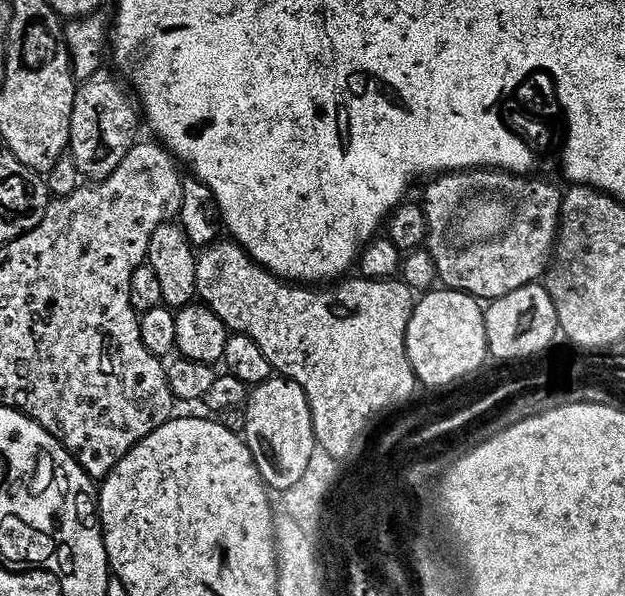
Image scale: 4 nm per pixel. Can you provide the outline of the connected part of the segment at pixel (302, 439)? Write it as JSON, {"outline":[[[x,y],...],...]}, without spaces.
{"outline":[[[271,377],[265,383],[253,386],[243,415],[244,431],[242,430],[242,438],[247,443],[250,453],[256,456],[256,467],[261,473],[266,473],[267,478],[272,480],[288,479],[293,474],[292,479],[295,475],[301,476],[307,472],[312,448],[316,446],[317,441],[316,436],[312,433],[310,401],[306,397],[302,385],[298,385],[293,379]]]}

